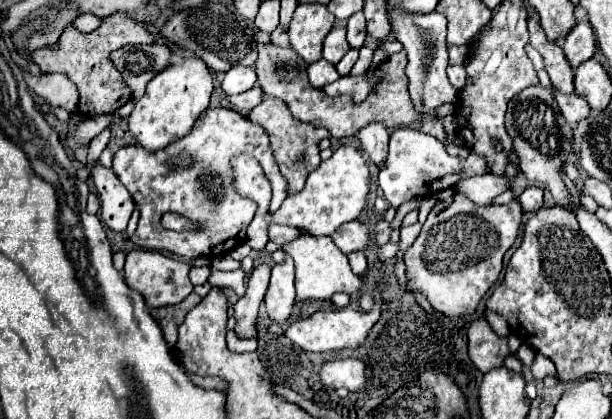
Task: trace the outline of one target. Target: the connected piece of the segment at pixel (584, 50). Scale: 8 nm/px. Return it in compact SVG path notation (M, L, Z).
M578 20L572 32L564 40L564 54L572 68L578 68L584 60L592 58L596 52L596 34L588 20Z

